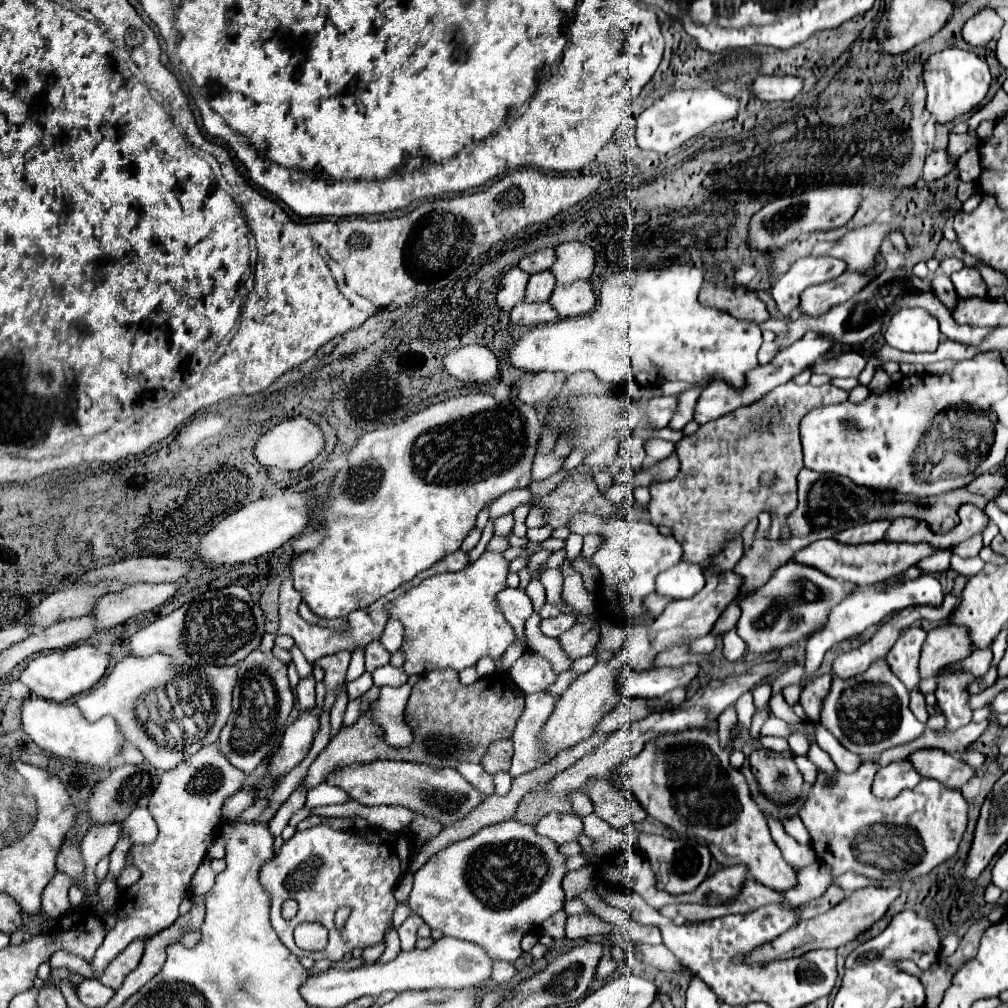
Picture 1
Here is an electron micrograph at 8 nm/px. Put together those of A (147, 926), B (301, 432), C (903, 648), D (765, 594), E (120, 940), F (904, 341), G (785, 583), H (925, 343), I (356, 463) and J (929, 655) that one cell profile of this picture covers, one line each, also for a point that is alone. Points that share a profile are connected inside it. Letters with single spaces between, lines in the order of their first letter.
A E
B
C
D G
F H
I
J

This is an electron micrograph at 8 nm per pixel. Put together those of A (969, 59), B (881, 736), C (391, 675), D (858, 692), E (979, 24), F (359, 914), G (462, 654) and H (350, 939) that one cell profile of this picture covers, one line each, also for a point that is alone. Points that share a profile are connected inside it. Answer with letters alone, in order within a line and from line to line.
A
B D
C
E
F H
G

